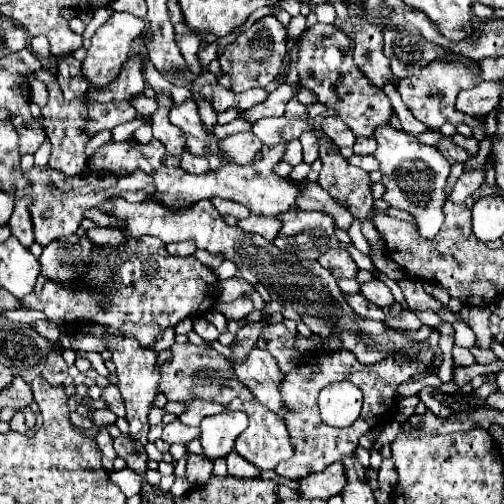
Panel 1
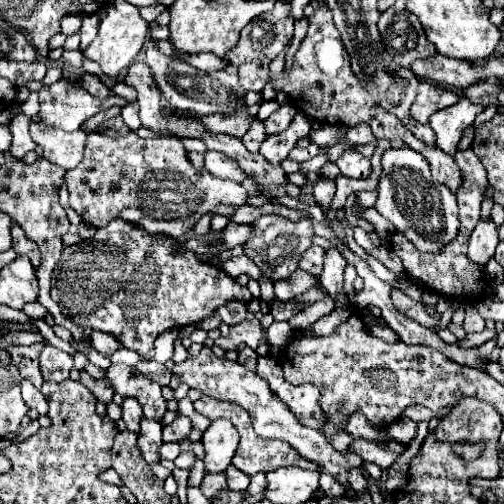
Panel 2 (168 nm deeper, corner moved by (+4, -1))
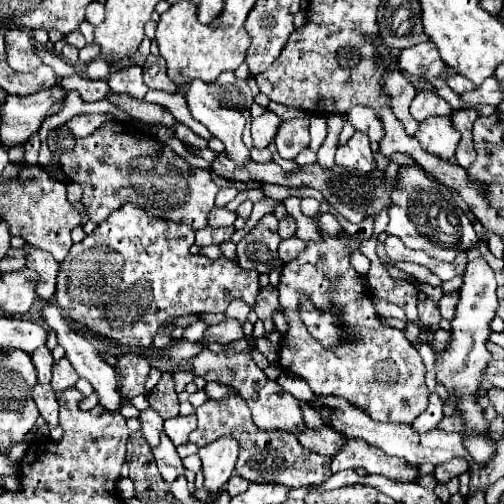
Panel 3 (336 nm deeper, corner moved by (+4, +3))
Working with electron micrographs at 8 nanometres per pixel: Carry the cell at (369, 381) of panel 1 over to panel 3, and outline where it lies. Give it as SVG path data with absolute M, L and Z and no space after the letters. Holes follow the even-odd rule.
M324 236L322 242L308 242L306 252L282 268L278 294L288 332L280 342L278 364L286 372L304 378L314 394L346 398L378 422L410 424L428 408L430 390L424 382L426 366L400 330L386 328L380 322L380 316L370 302L370 292L358 282L358 274L350 266L348 252L352 248L358 248L356 240L346 244L346 240ZM302 296L308 296L318 310L332 308L334 314L338 312L338 320L342 322L348 340L342 340L342 344L332 348L324 348L314 340L298 312Z

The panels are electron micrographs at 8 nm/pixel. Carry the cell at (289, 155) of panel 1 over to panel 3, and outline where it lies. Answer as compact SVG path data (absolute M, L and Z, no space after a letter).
M310 116L310 150L318 152L318 148L322 146L324 138L326 138L326 118L320 116Z

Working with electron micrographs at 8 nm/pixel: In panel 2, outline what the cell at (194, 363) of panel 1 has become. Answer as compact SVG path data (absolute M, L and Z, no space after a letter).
M202 348L202 352L198 356L188 356L182 364L174 366L170 388L176 390L180 384L188 384L190 388L200 390L206 396L242 406L252 416L254 432L258 436L288 442L292 448L296 448L300 452L302 458L318 464L322 472L332 474L340 484L346 484L350 468L360 468L362 466L362 458L358 454L348 454L348 452L334 450L326 442L326 438L322 436L320 430L312 430L312 428L306 428L304 424L300 424L298 418L286 408L286 404L282 404L282 400L278 400L278 396L274 396L274 392L270 392L270 386L266 384L266 380L258 378L256 372L246 370L238 362L226 362L224 358L214 356L214 352L208 350L208 348Z

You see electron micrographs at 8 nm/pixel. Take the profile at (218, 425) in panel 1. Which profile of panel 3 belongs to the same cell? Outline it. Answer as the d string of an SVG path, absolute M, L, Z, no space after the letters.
M220 436L218 440L206 444L198 450L204 470L204 486L210 492L216 492L234 472L238 458L238 442L232 436Z

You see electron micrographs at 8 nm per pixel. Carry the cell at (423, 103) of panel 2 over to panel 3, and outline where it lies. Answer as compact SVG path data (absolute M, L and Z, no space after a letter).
M420 90L418 96L412 100L412 106L410 106L410 112L414 116L414 120L422 122L430 116L446 116L452 112L452 106L440 98L436 92L432 90Z

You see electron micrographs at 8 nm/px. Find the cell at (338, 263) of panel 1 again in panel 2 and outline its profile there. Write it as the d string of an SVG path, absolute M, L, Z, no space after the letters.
M312 246L306 252L302 252L300 260L298 260L298 268L306 270L314 276L322 274L322 266L324 266L324 250L320 246Z

